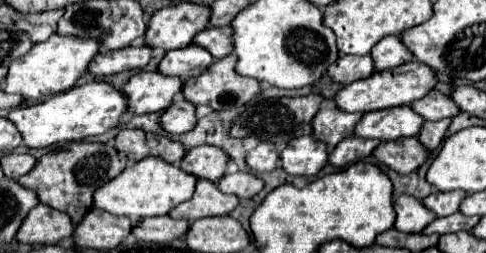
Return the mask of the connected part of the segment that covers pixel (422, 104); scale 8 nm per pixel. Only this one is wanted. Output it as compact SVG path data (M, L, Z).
M435 89L429 91L425 97L421 97L419 101L411 101L409 107L427 121L439 121L445 117L455 117L459 113L457 105L447 95L435 91Z

